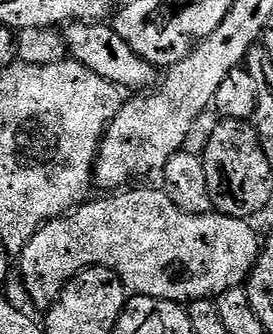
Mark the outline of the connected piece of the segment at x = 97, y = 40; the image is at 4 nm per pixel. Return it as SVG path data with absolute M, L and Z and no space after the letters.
M108 22L103 23L71 23L64 28L65 49L68 58L76 63L82 63L91 73L99 73L107 81L124 89L129 93L145 93L156 88L159 83L159 68L153 63L148 63Z

